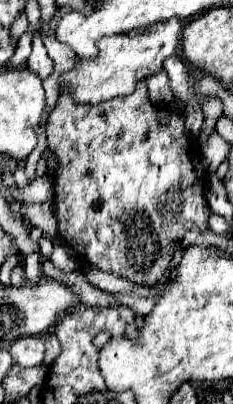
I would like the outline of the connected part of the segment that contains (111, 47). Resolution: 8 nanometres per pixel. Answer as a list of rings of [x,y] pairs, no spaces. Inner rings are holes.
[[[165,22],[157,24],[153,32],[141,32],[141,36],[105,36],[97,42],[99,54],[93,60],[81,60],[73,70],[63,72],[59,84],[69,86],[75,100],[81,104],[101,104],[115,96],[127,96],[139,80],[163,70],[165,58],[177,54],[181,32],[183,26],[171,28],[171,24]]]

